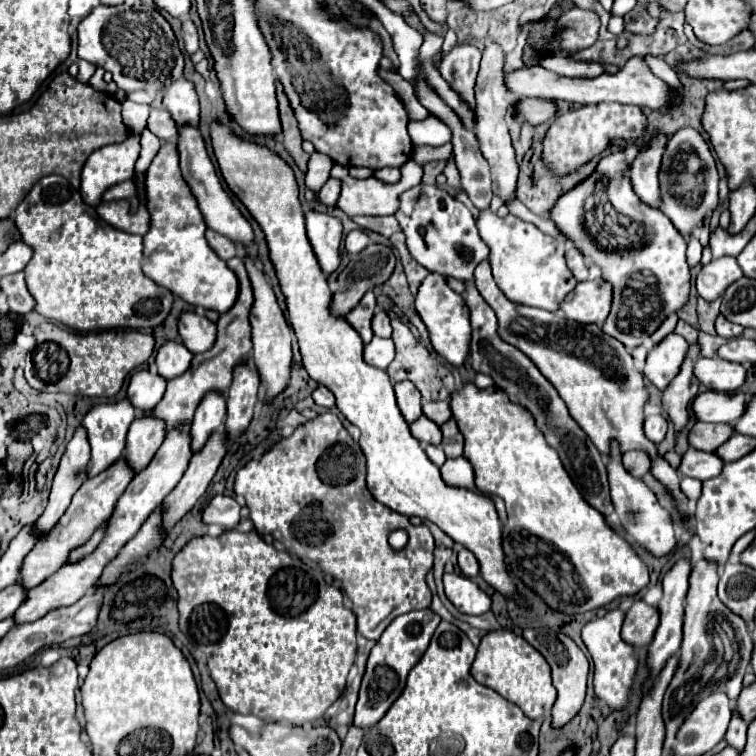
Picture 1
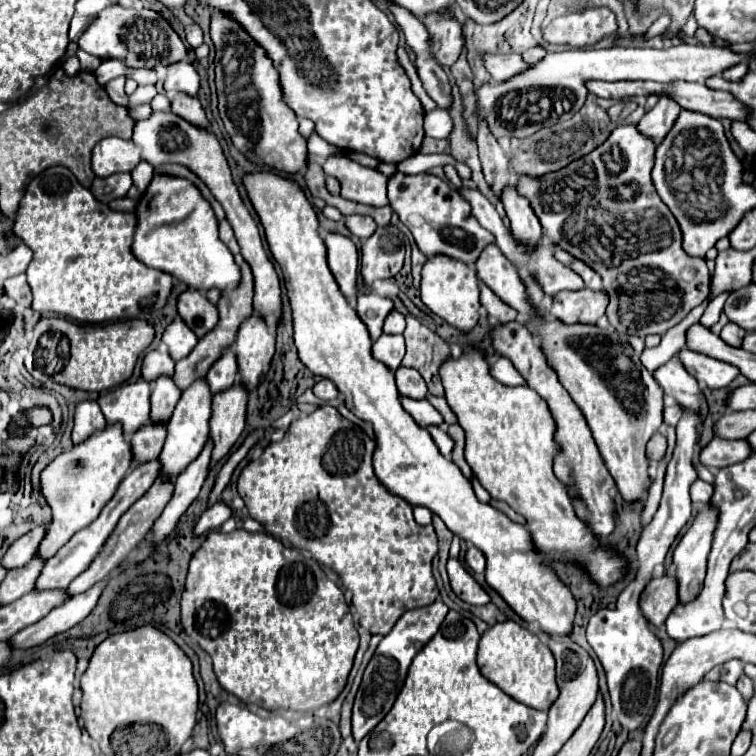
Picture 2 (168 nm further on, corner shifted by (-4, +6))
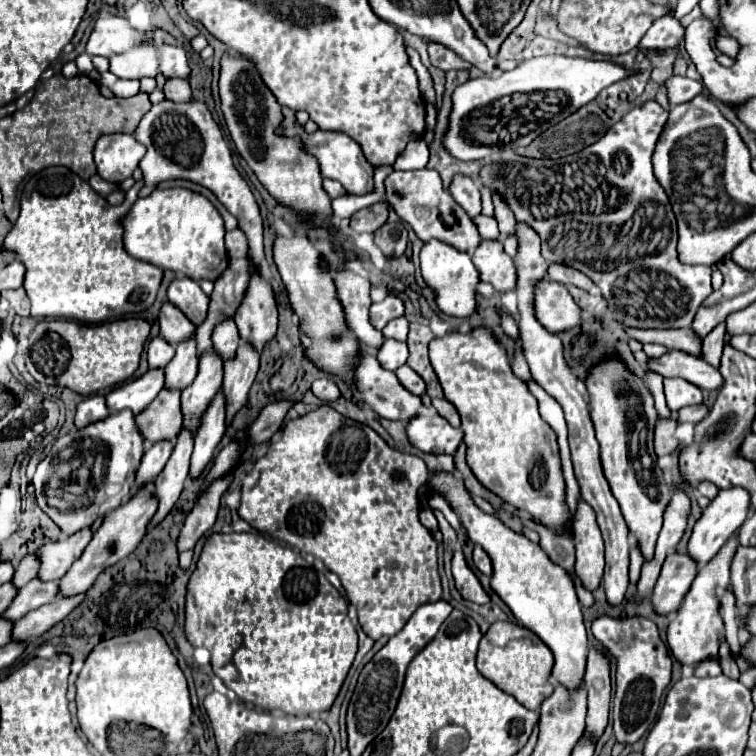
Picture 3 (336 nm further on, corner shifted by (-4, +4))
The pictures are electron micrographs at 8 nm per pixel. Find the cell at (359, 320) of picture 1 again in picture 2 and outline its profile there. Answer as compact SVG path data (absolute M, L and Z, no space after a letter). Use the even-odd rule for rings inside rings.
M377 293L357 297L357 315L367 325L371 339L377 339L383 333L383 321L393 309L393 301Z

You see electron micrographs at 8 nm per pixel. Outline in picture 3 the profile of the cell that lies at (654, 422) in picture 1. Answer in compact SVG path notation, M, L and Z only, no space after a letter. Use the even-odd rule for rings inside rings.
M693 405L693 407L683 407L683 409L679 409L679 415L677 415L677 421L691 421L691 423L699 423L703 417L705 417L705 413L707 413L709 409L705 407L705 405Z

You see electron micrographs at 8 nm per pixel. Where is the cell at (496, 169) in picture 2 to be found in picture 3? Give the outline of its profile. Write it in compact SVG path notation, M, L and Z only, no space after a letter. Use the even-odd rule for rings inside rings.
M493 191L493 205L495 205L495 219L499 223L499 229L501 229L501 237L505 235L513 235L513 227L515 227L515 217L513 217L513 211L511 207L507 205L507 201L497 193Z

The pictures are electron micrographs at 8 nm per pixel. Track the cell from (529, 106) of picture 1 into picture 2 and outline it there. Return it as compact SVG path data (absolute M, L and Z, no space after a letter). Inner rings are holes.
M679 45L669 49L637 49L637 47L611 47L611 49L565 49L565 51L549 51L541 61L529 65L523 73L511 77L507 83L483 83L475 89L475 115L477 119L483 117L495 133L497 139L501 137L529 137L543 127L551 127L559 121L571 119L587 99L587 81L603 79L603 81L705 81L707 77L721 75L727 67L733 67L741 61L741 55L719 49L719 47L705 47L705 45Z

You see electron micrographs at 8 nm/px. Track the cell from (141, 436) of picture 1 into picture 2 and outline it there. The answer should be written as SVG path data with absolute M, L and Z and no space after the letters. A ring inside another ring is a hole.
M161 375L153 383L151 391L151 421L167 421L181 397L181 389L175 385L173 377Z

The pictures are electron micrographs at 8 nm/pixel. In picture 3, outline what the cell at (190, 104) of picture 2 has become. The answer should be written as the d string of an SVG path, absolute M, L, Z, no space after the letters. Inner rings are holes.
M169 79L165 83L163 93L165 93L165 99L169 99L173 103L189 103L193 99L189 83L183 79Z

